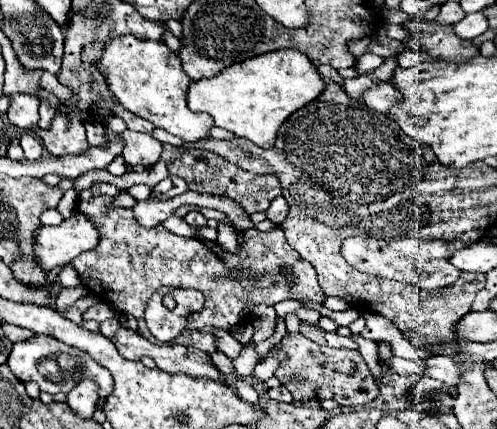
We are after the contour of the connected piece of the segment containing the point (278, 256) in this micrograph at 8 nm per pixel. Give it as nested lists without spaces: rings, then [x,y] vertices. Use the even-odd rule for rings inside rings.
[[[93,196],[89,200],[79,200],[77,204],[77,210],[83,214],[83,216],[89,216],[89,220],[93,220],[93,224],[97,224],[99,228],[99,244],[97,248],[89,250],[89,252],[81,252],[81,256],[77,256],[71,264],[73,268],[77,270],[79,274],[79,280],[85,288],[89,288],[91,292],[95,292],[101,300],[113,304],[113,308],[117,312],[127,312],[131,316],[137,318],[139,322],[139,334],[143,338],[147,338],[149,342],[155,344],[155,338],[151,336],[149,330],[145,330],[145,306],[147,306],[147,300],[151,298],[151,294],[159,288],[159,286],[169,286],[169,288],[195,288],[199,292],[203,292],[205,296],[205,304],[201,308],[201,312],[193,312],[189,314],[189,320],[185,324],[185,332],[181,332],[181,336],[177,336],[177,340],[173,340],[175,344],[183,344],[183,346],[193,346],[197,350],[203,350],[207,354],[215,352],[215,336],[211,334],[213,328],[223,328],[223,330],[229,330],[233,324],[239,322],[239,316],[241,316],[241,310],[243,308],[249,308],[253,310],[255,304],[263,302],[263,304],[277,304],[281,300],[313,300],[317,304],[323,304],[325,302],[325,294],[317,282],[317,272],[315,268],[303,260],[293,248],[289,248],[287,240],[285,240],[285,234],[283,230],[277,226],[269,232],[259,232],[255,228],[251,230],[245,230],[243,232],[243,244],[239,246],[239,254],[223,254],[223,258],[219,258],[215,252],[211,252],[201,240],[195,240],[195,238],[183,238],[183,236],[175,236],[171,232],[167,232],[161,224],[155,226],[155,228],[143,228],[135,216],[133,216],[133,210],[123,210],[123,208],[113,208],[111,206],[113,198],[111,196]],[[279,266],[291,266],[295,270],[295,284],[293,286],[287,286],[285,278],[279,274]]]

